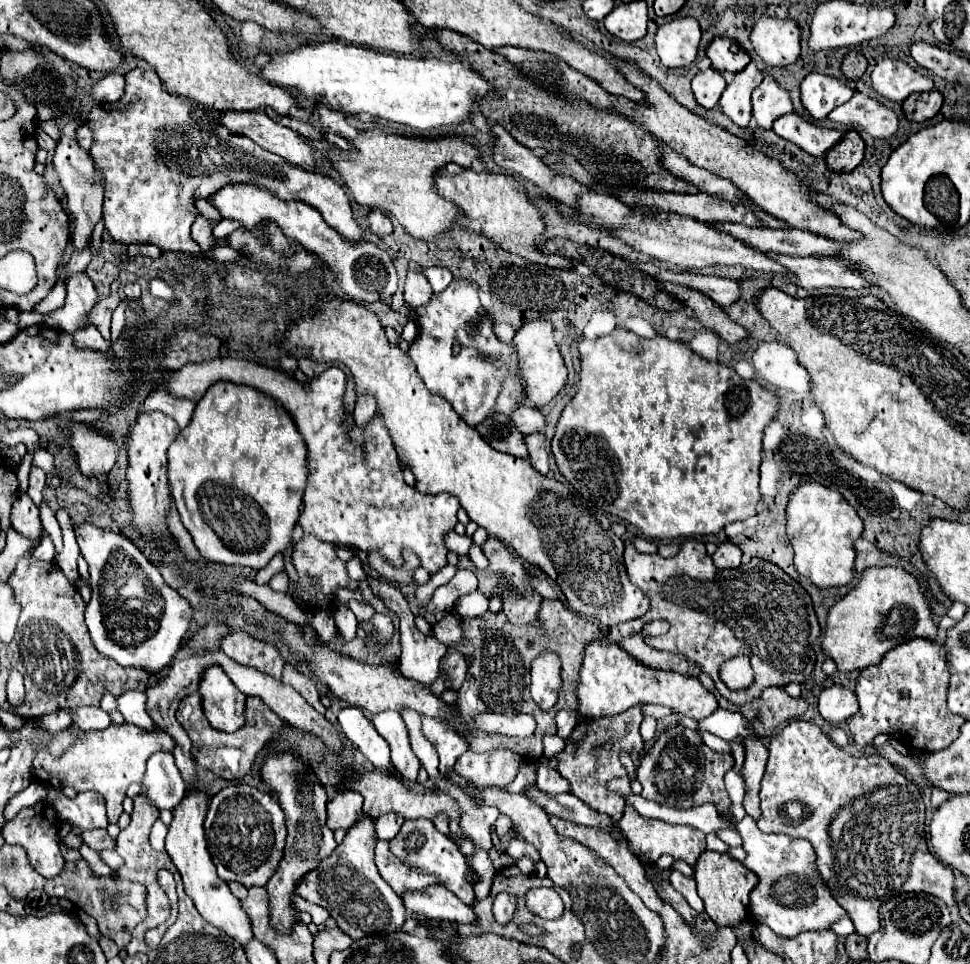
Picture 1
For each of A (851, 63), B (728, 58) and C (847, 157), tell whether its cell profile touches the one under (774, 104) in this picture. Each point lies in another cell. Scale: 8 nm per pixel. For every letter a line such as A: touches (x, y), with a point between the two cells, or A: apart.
A: apart
B: apart
C: apart

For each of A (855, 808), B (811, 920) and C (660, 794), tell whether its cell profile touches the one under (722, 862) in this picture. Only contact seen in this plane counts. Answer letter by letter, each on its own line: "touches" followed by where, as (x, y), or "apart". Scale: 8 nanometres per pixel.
A: apart
B: touches (752, 889)
C: apart

